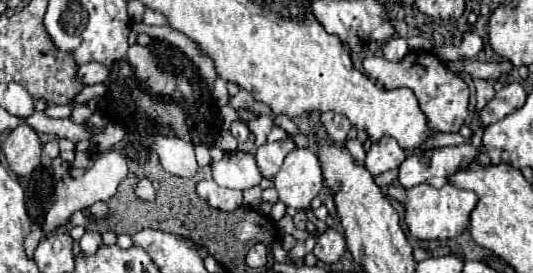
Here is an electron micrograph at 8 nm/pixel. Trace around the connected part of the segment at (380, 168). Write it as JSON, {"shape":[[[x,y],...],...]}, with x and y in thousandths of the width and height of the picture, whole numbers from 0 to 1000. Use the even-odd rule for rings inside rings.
{"shape":[[[717,502],[687,560],[687,619],[698,641],[713,641],[728,619],[747,619],[747,604],[754,604],[758,582],[762,582],[762,553],[750,546],[750,531],[739,509]]]}

